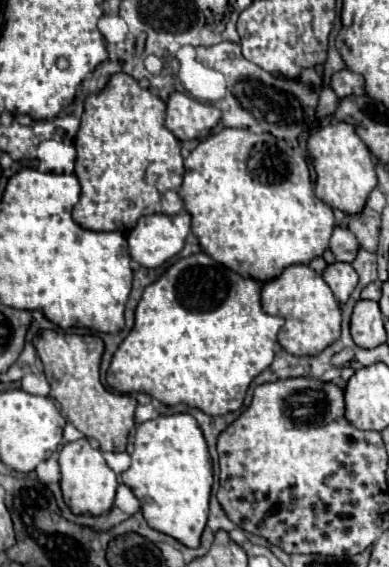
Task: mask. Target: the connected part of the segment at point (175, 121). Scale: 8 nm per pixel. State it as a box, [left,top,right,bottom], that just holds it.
[166,91,220,139]

